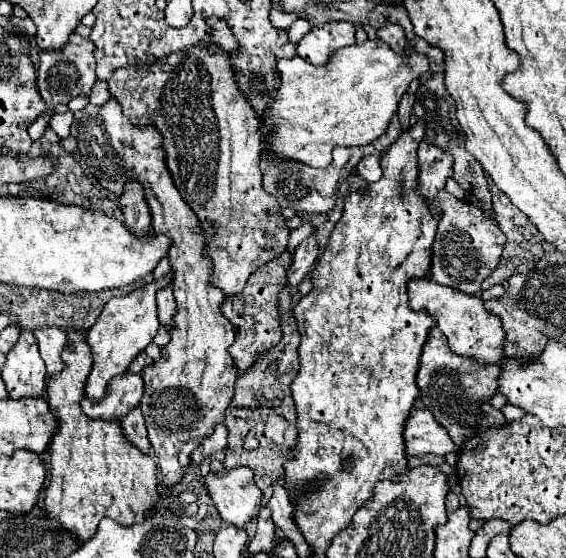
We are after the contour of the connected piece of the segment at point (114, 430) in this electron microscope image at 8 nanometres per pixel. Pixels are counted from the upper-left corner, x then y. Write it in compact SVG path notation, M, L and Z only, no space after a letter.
M70 330L68 342L66 342L60 358L64 362L64 370L58 376L50 376L46 382L46 400L54 408L56 416L60 420L60 428L50 446L52 474L50 474L50 486L46 488L44 506L46 506L48 516L56 518L74 536L80 536L82 542L88 542L96 534L98 522L102 518L112 518L124 526L136 524L136 520L144 520L144 516L150 512L152 504L158 498L158 472L156 472L154 460L148 454L142 454L134 444L130 444L124 438L118 418L106 422L102 418L88 418L82 412L80 400L84 398L84 384L92 370L92 356L90 356L90 348L86 344L86 332Z

